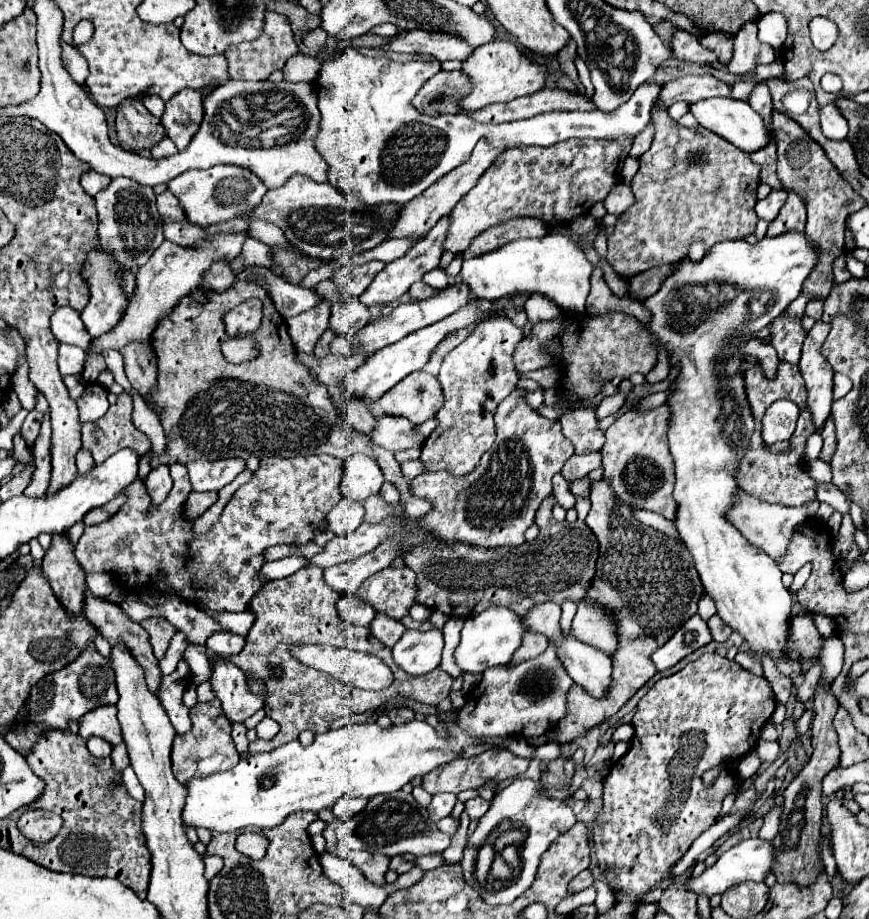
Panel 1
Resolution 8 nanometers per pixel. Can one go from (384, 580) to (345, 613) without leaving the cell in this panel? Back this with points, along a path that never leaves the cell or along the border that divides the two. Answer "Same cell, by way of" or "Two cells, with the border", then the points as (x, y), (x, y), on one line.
Two cells, with the border (347, 593), (347, 595), (353, 596), (354, 598), (359, 598), (360, 600), (366, 602), (367, 605), (372, 606), (376, 613)

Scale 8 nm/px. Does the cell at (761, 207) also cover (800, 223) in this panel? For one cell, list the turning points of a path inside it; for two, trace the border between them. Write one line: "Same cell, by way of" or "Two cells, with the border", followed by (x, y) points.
Two cells, with the border (769, 223), (773, 222), (776, 219), (776, 216), (778, 216), (778, 214), (780, 213), (782, 206), (786, 203), (786, 189)

